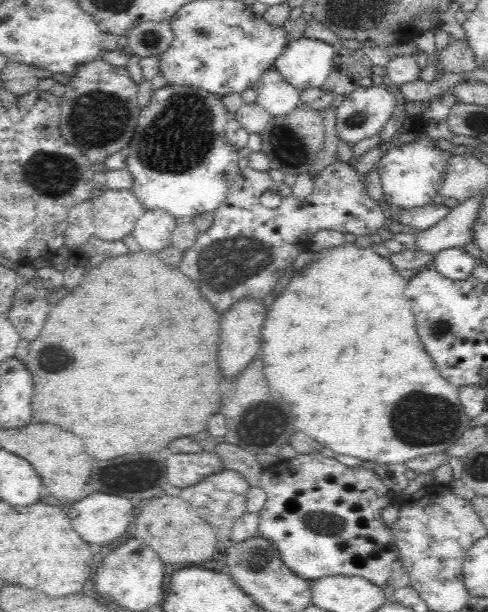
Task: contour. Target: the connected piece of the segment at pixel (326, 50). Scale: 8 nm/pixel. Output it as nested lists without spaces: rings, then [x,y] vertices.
[[[303,37],[284,48],[273,68],[298,91],[320,88],[331,71],[334,49],[329,44]]]

